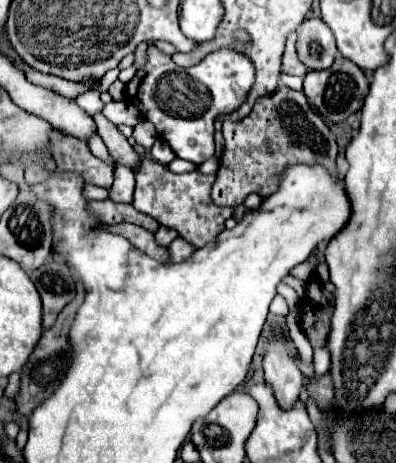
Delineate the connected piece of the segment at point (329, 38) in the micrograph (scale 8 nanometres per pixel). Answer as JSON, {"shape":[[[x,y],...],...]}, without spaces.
{"shape":[[[306,19],[298,39],[298,57],[308,69],[328,69],[336,55],[336,41],[322,19]]]}

